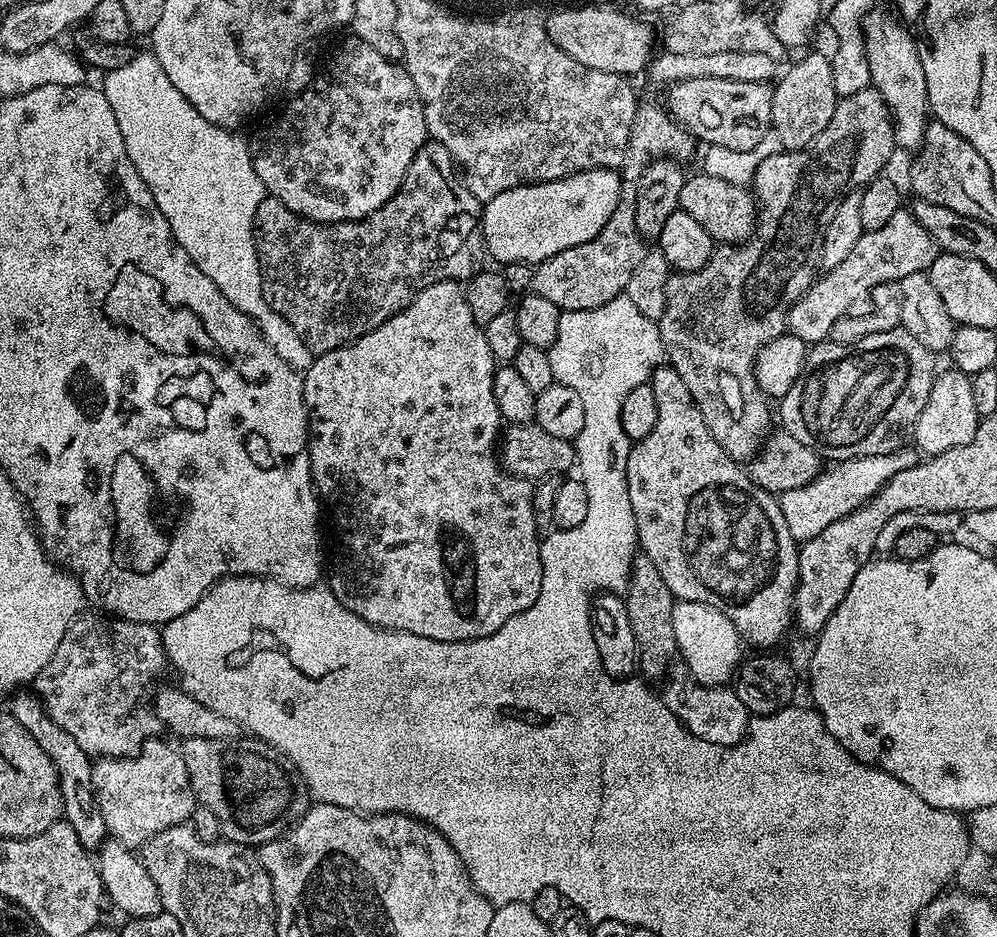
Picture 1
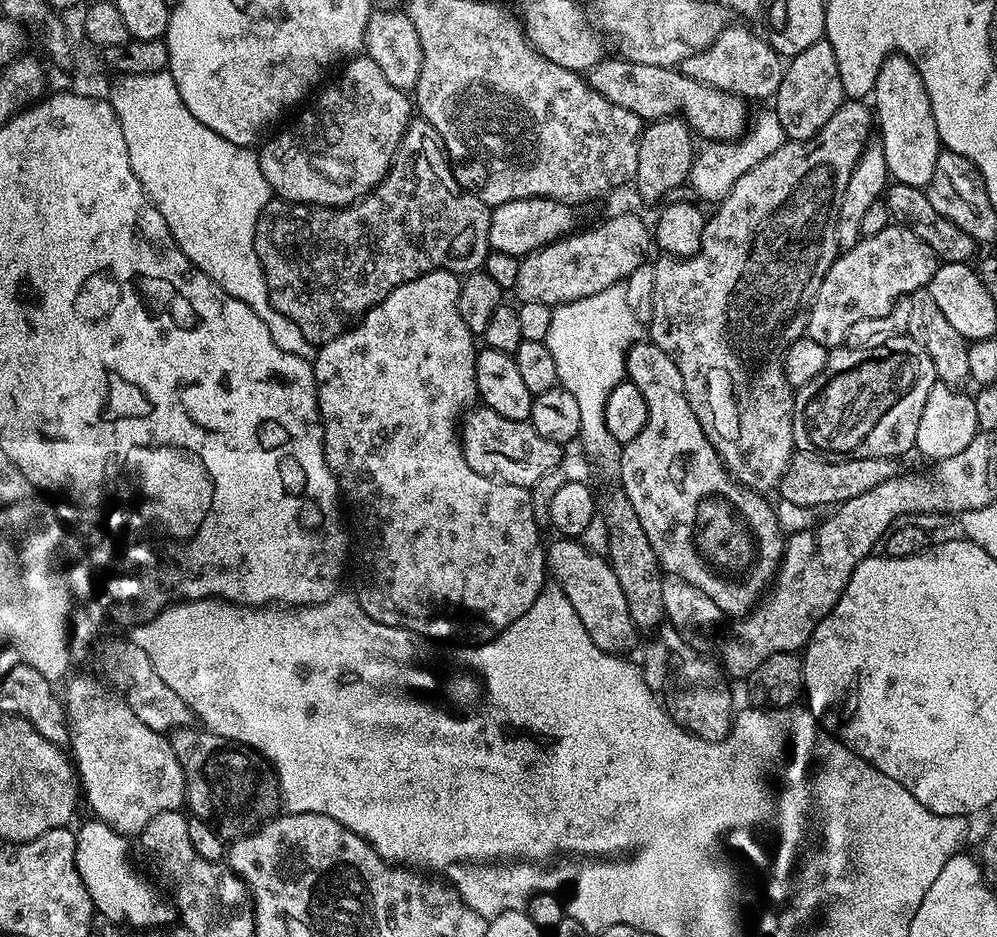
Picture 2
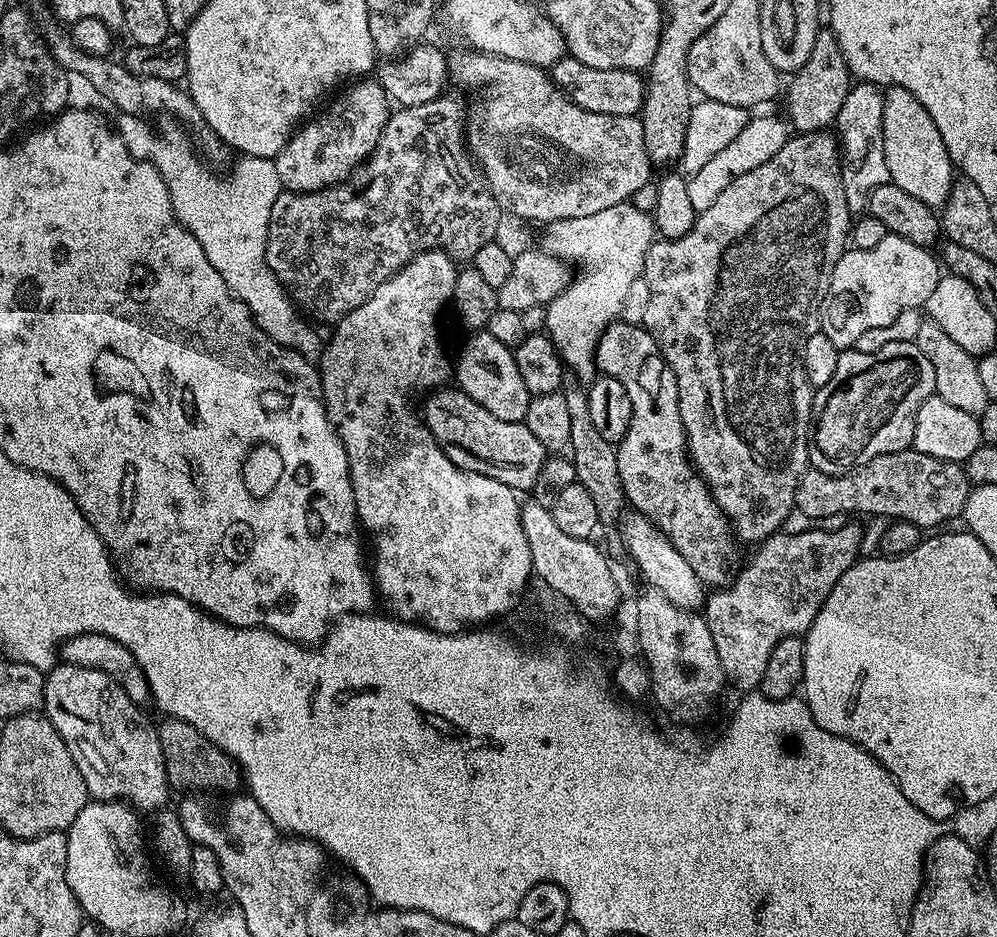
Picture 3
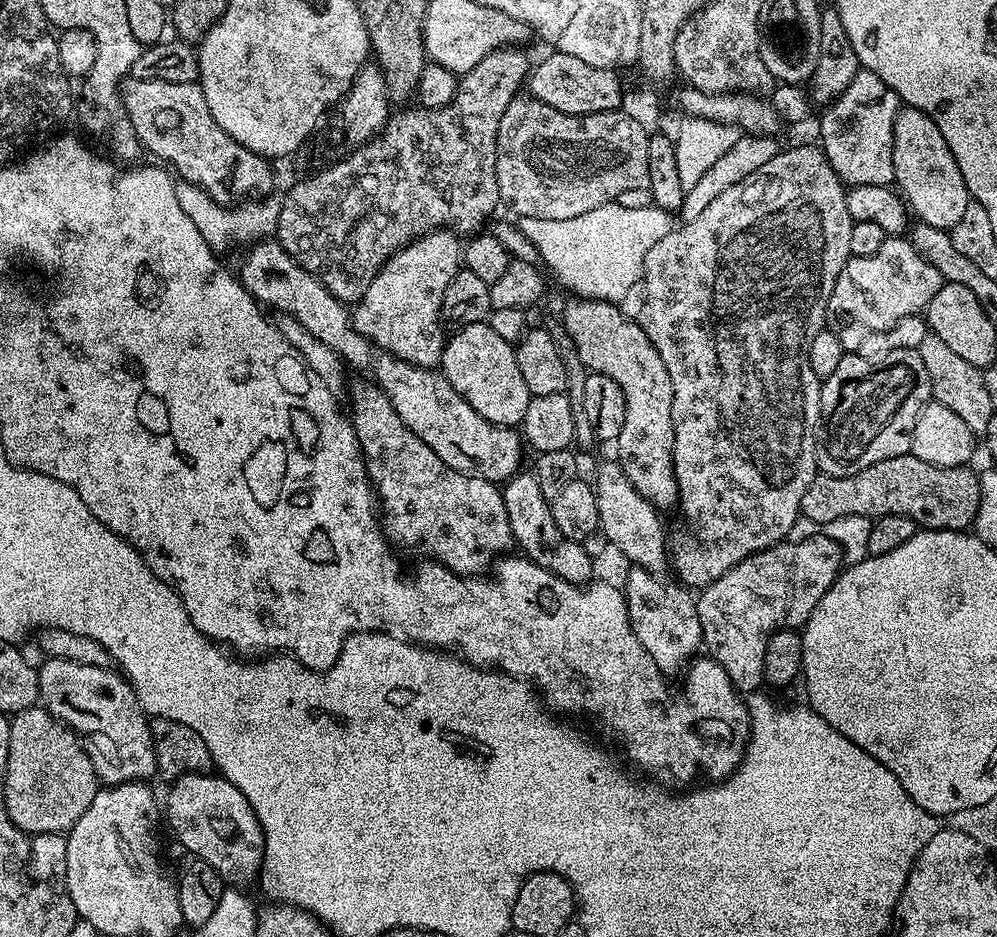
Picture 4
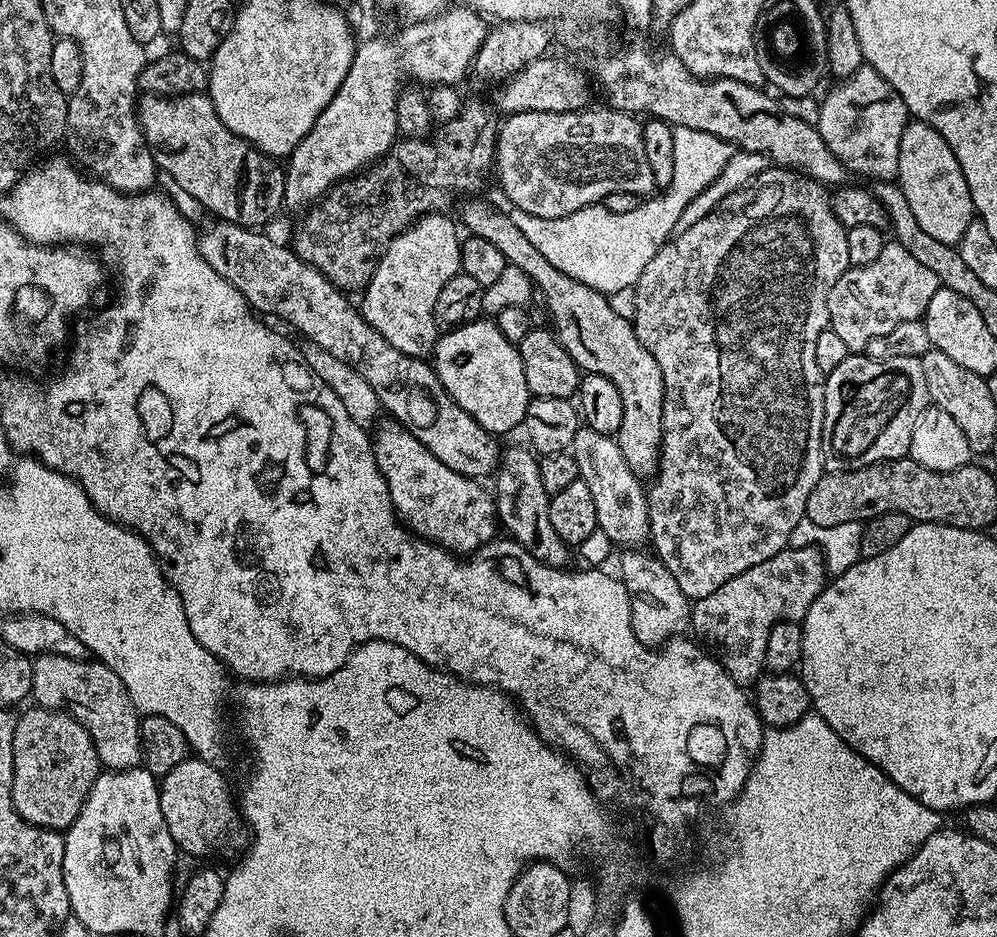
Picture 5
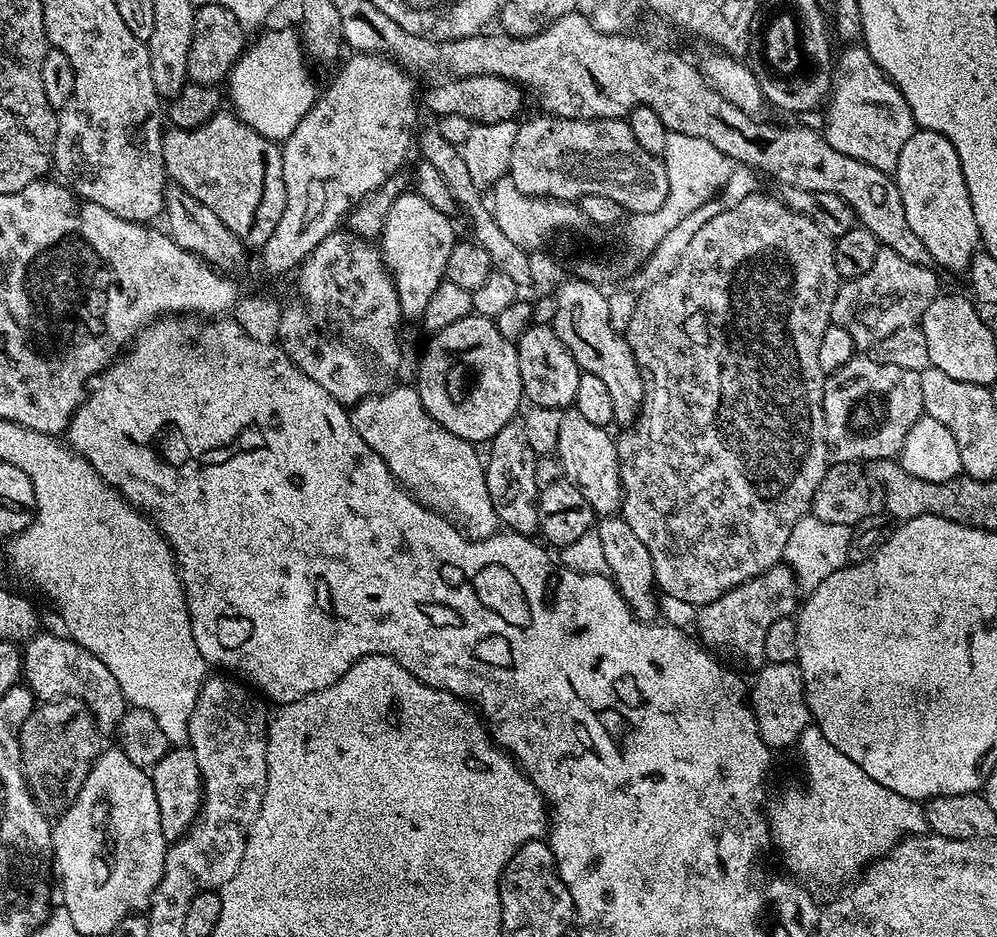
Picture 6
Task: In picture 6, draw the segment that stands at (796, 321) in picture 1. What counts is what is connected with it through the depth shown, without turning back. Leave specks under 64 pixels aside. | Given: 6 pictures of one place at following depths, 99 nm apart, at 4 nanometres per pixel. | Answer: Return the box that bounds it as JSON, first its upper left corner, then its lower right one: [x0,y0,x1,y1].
[832,247,938,350]

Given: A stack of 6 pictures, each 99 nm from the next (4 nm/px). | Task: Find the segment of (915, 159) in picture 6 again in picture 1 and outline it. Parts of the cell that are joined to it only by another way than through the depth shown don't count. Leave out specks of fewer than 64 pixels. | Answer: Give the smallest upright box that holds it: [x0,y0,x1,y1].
[864,10,930,149]

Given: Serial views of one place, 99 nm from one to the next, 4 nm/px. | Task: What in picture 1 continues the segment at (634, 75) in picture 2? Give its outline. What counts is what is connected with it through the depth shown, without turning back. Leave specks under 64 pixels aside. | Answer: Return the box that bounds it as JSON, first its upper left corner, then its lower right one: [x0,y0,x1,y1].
[666,76,773,150]

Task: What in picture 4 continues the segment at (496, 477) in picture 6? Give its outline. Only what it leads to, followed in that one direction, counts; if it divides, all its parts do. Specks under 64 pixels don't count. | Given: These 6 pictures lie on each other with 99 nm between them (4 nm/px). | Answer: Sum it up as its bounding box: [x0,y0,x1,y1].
[502,471,594,586]

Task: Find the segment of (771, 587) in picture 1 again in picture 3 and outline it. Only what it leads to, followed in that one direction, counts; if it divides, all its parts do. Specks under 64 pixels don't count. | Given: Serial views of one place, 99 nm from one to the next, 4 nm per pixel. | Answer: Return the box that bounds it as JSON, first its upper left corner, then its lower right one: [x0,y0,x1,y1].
[596,322,741,586]

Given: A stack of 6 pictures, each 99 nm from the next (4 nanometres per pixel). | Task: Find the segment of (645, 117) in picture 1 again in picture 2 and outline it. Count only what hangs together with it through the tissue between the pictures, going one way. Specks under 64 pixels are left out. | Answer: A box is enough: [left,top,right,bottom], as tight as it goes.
[514,212,654,306]

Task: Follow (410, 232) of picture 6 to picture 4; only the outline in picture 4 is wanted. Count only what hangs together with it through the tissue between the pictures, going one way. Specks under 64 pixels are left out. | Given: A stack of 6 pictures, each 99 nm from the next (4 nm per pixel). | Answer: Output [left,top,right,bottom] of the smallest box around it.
[351,230,462,369]

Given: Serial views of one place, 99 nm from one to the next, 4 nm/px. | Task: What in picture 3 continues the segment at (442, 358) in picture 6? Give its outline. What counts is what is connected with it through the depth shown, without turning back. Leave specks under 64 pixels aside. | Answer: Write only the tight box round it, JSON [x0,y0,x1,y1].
[454,330,529,424]

